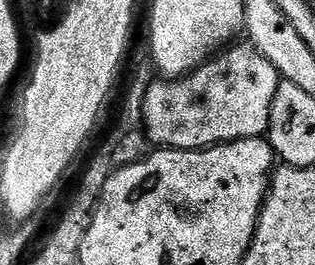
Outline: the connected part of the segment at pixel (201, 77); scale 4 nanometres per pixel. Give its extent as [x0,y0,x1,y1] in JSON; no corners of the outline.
[141,45,281,151]

